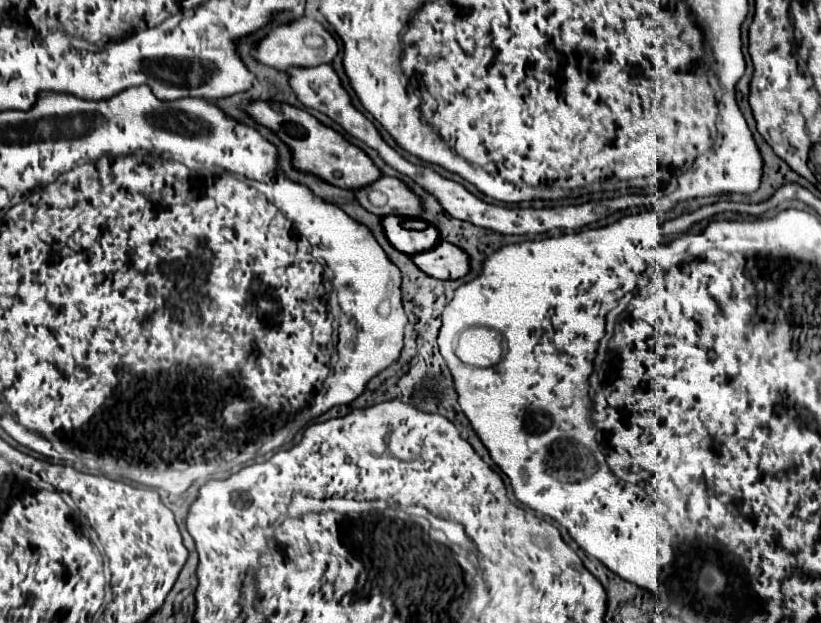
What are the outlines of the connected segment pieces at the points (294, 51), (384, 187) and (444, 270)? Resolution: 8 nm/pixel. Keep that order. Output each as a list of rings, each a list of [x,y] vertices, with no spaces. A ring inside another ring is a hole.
[[[301,18],[293,24],[287,24],[287,26],[279,26],[275,28],[257,48],[255,48],[255,56],[259,62],[267,64],[267,66],[273,66],[277,70],[289,70],[291,68],[311,68],[311,66],[319,66],[319,64],[331,64],[333,58],[337,56],[339,52],[339,46],[335,42],[335,38],[313,18]],[[313,34],[313,36],[319,36],[323,40],[321,46],[309,46],[307,44],[307,36]]]
[[[383,176],[381,180],[373,182],[371,186],[365,186],[357,192],[359,204],[363,208],[367,208],[369,212],[385,218],[385,216],[403,216],[403,218],[417,218],[419,214],[423,214],[423,202],[421,198],[399,178],[387,178]],[[379,190],[387,196],[387,204],[385,206],[375,206],[369,200],[369,192]]]
[[[439,242],[435,248],[415,254],[413,262],[425,274],[439,280],[457,280],[471,270],[467,252],[459,250],[459,246],[451,246],[451,242]]]

